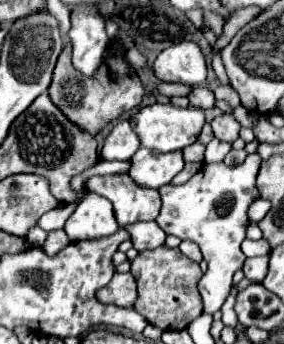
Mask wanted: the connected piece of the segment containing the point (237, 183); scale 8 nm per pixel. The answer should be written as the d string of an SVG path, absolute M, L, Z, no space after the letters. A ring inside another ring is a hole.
M248 155L242 165L226 167L224 163L218 165L204 165L188 183L174 187L164 185L160 191L162 195L162 211L156 217L156 223L168 233L176 235L180 239L194 241L202 257L208 263L206 273L198 281L198 291L204 303L206 313L220 311L222 303L226 301L230 287L232 287L232 275L242 269L246 257L240 251L240 243L246 237L246 225L248 205L258 197L256 189L256 175L260 169L260 157Z

